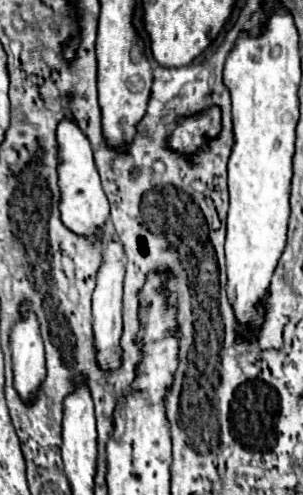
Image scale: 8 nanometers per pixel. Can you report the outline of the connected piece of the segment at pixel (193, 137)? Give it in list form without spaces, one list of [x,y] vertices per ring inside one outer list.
[[[210,108],[208,112],[182,118],[170,136],[170,148],[180,152],[196,152],[206,138],[214,138],[220,132],[220,110]]]

